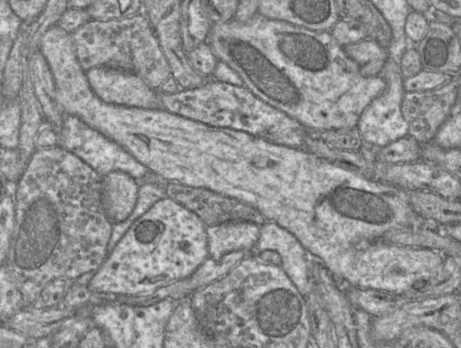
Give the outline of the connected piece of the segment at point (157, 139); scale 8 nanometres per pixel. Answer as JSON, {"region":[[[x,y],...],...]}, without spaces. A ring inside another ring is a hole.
{"region":[[[59,24],[51,27],[42,36],[40,51],[53,74],[57,102],[64,115],[77,116],[93,129],[103,133],[166,182],[209,189],[254,207],[269,222],[274,222],[292,233],[307,253],[318,258],[342,285],[358,250],[367,248],[374,241],[381,241],[384,234],[391,229],[418,230],[426,222],[411,206],[407,190],[375,179],[366,179],[303,148],[276,144],[245,131],[210,126],[164,108],[143,109],[102,101],[92,90],[86,71],[77,59],[71,33]]]}

